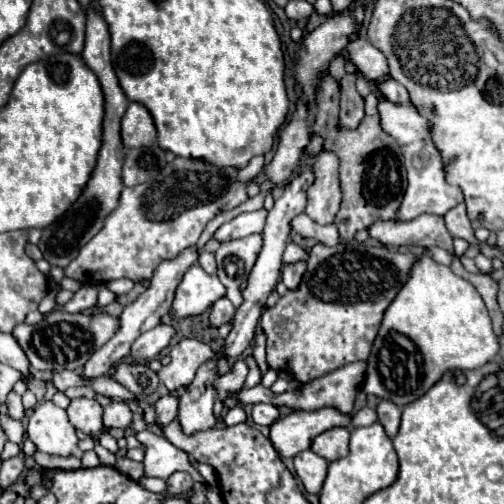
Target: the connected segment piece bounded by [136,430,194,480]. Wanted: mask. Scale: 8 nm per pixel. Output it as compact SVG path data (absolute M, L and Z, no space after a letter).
M148 430L136 432L136 438L146 444L146 456L142 462L144 476L168 480L174 472L180 472L180 470L194 474L188 454L184 450L176 448L174 444L170 444L166 438L162 438L154 432L148 432Z

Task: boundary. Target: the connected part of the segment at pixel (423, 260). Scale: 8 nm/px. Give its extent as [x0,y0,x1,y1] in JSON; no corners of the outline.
[364,254,498,406]

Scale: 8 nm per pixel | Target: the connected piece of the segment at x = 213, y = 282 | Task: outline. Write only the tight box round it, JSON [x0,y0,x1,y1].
[170,264,226,318]

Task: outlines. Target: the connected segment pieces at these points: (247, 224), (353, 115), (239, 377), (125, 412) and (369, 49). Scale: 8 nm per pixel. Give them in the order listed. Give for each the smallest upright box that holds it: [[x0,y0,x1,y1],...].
[[214,210,266,242],[340,74,364,128],[214,360,248,400],[104,400,132,428],[346,38,388,80]]

